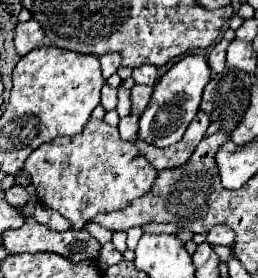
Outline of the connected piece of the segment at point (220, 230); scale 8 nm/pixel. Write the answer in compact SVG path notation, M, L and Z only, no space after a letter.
M214 225L206 239L210 245L234 245L234 231L224 225Z

